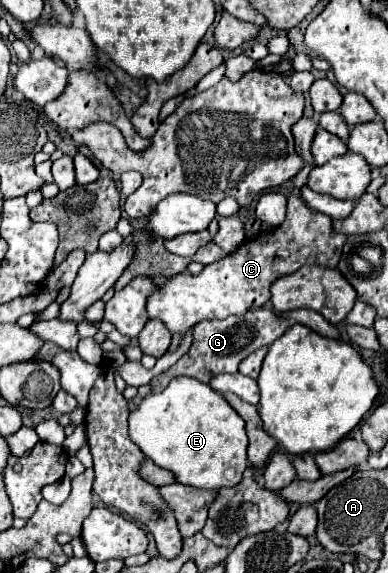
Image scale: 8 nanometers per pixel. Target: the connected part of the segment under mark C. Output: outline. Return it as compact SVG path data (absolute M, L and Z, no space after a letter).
M291 195L289 197L289 205L287 205L287 219L269 231L257 233L253 239L243 241L233 253L229 253L225 259L209 263L203 267L203 271L199 275L191 275L191 273L179 273L173 279L169 279L157 293L153 293L147 301L147 313L151 319L159 319L165 323L165 327L171 333L185 333L187 329L195 327L201 321L207 319L225 319L229 315L243 315L249 309L257 309L263 307L269 301L269 287L275 279L295 273L297 269L301 269L303 265L323 265L323 267L337 267L339 259L341 259L341 249L347 241L347 235L343 233L335 233L331 227L333 219L325 213L317 213L311 211L299 197Z

